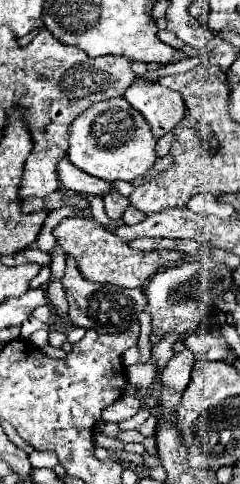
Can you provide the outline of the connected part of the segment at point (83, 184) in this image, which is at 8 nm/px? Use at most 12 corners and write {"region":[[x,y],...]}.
{"region":[[68,158],[58,164],[62,188],[104,198],[114,182],[82,172]]}

